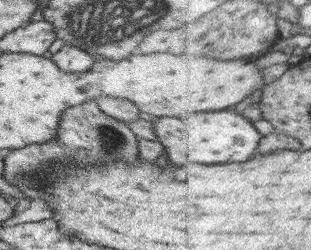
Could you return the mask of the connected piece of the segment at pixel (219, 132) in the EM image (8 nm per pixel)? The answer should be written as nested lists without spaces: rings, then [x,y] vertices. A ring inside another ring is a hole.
[[[223,110],[221,114],[197,114],[187,118],[159,118],[152,123],[159,142],[165,146],[171,162],[175,166],[183,164],[227,164],[227,162],[247,162],[251,160],[259,144],[265,139],[248,116],[235,110]]]

